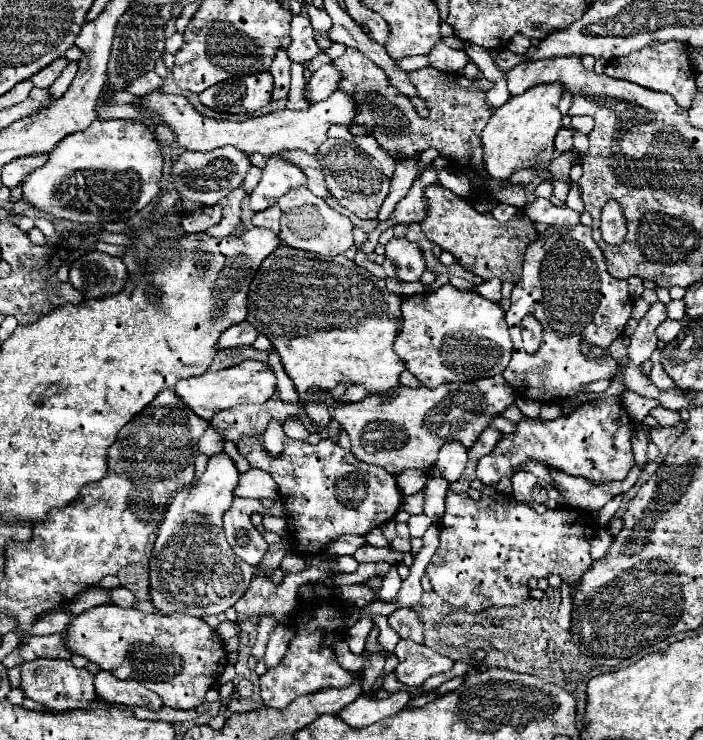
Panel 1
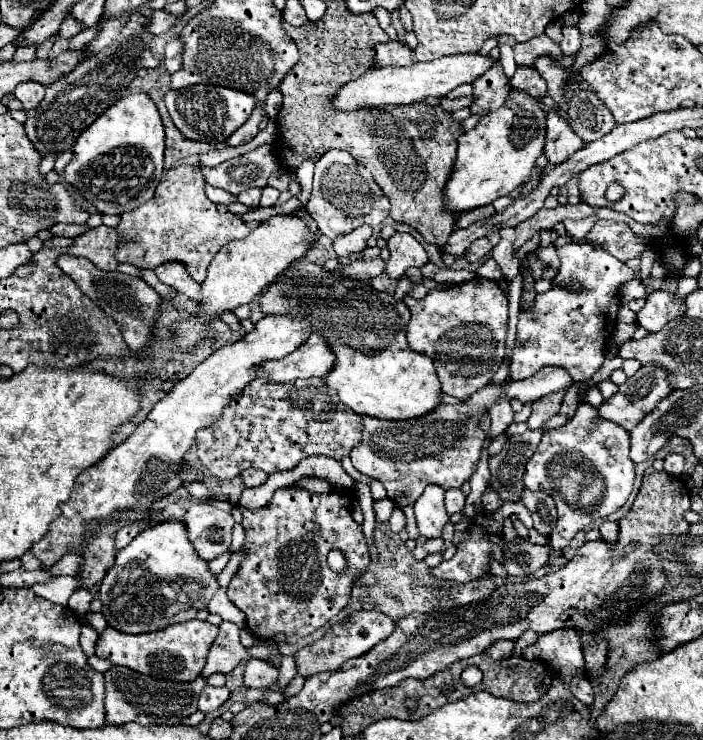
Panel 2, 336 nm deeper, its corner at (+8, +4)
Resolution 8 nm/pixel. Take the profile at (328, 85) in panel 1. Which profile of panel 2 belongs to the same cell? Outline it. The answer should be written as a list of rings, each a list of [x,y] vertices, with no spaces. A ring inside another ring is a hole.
[[[388,41],[376,47],[374,53],[374,67],[388,67],[388,65],[410,65],[414,61],[412,49],[402,45],[400,41]]]

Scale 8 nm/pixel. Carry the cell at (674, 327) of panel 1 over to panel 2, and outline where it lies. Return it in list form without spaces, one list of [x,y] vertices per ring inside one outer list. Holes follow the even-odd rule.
[[[652,291],[636,319],[648,333],[654,333],[660,331],[672,319],[682,317],[684,313],[686,313],[686,305],[674,293]]]

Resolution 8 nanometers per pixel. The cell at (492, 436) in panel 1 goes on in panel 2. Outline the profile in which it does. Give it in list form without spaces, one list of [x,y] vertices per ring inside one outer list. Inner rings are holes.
[[[542,427],[534,431],[528,429],[522,435],[510,437],[504,449],[496,457],[490,457],[490,485],[504,501],[520,501],[520,495],[524,491],[524,467],[528,459],[536,453],[542,435]]]

